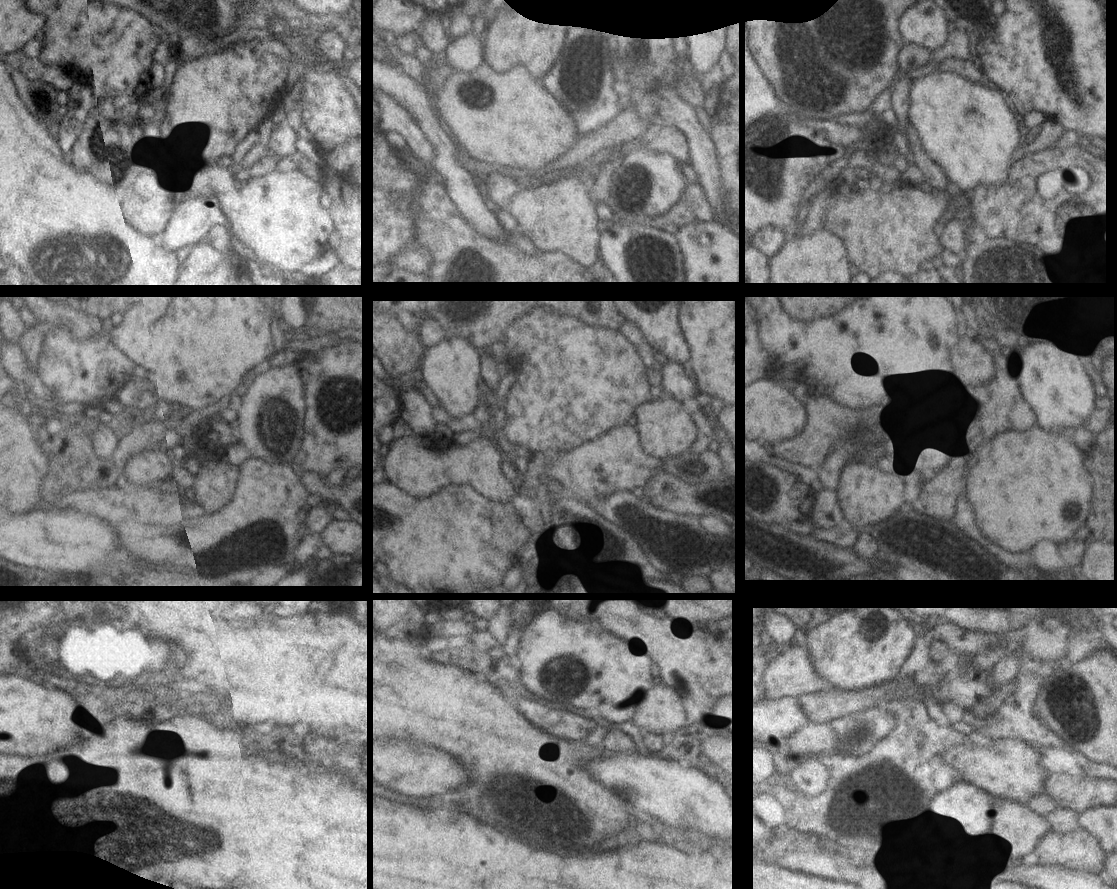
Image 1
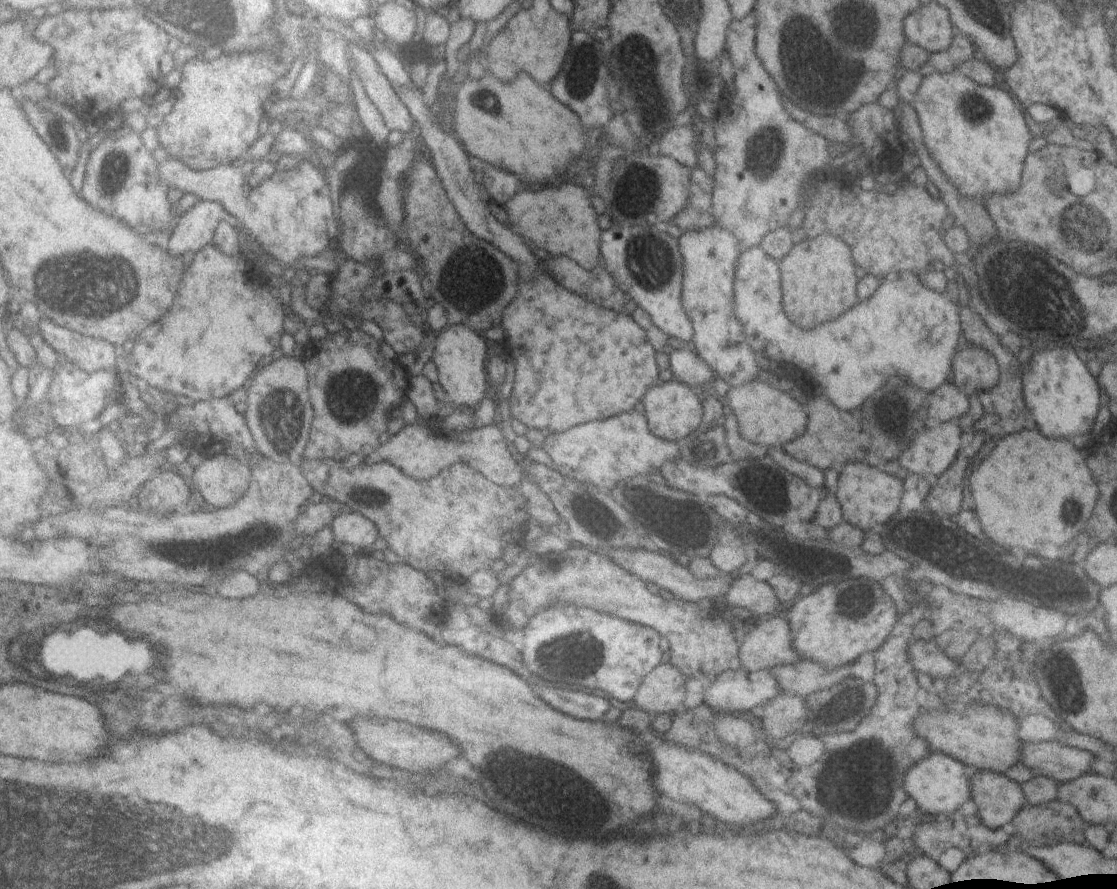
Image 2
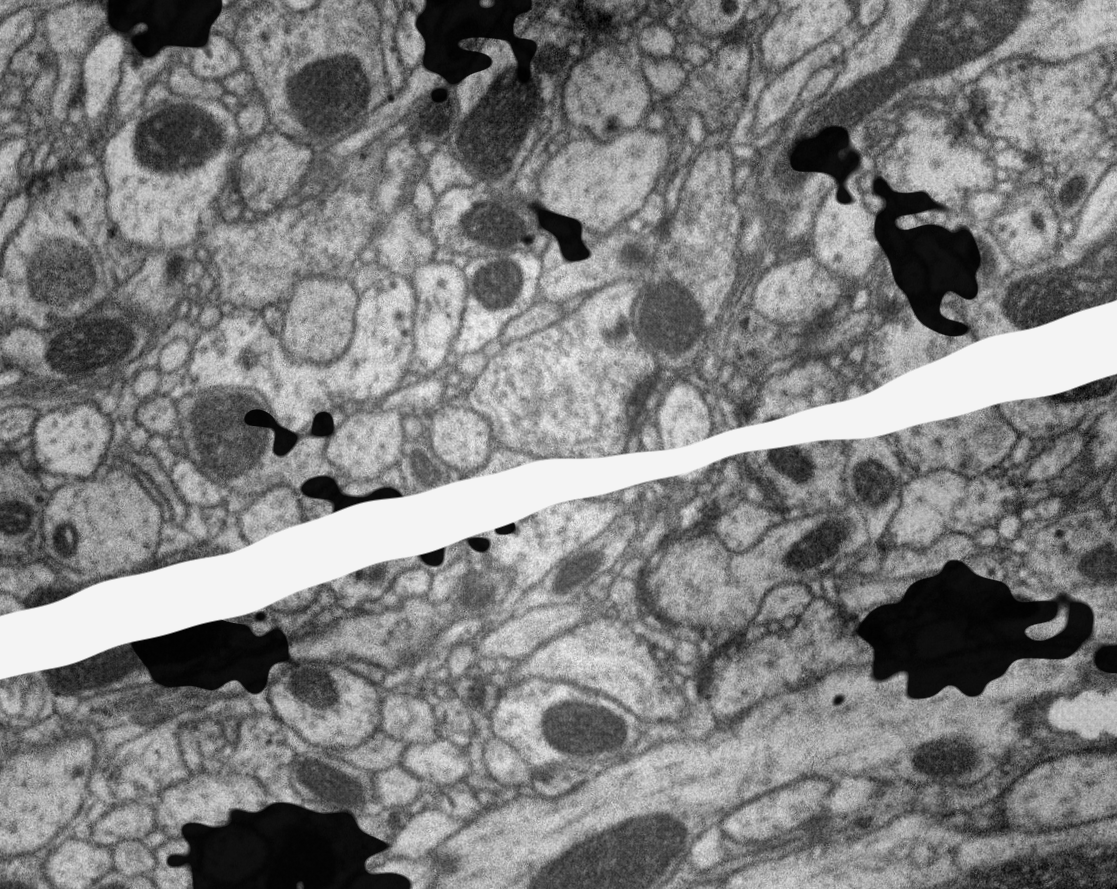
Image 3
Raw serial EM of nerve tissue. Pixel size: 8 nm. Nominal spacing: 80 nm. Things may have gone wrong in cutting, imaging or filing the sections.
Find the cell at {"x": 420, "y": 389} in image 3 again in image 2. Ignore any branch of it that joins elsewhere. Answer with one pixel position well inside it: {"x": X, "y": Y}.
{"x": 686, "y": 367}

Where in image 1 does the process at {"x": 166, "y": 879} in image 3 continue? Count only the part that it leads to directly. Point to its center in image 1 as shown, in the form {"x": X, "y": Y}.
{"x": 1017, "y": 830}

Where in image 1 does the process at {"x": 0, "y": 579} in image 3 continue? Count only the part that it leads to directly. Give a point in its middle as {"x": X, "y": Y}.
{"x": 1102, "y": 563}

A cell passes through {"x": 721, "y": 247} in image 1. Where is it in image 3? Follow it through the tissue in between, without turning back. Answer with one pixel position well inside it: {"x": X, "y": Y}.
{"x": 441, "y": 289}

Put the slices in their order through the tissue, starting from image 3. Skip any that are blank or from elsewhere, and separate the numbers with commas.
3, 2, 1

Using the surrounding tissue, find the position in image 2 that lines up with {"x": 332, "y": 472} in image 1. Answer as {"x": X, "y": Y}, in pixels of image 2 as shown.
{"x": 340, "y": 465}

